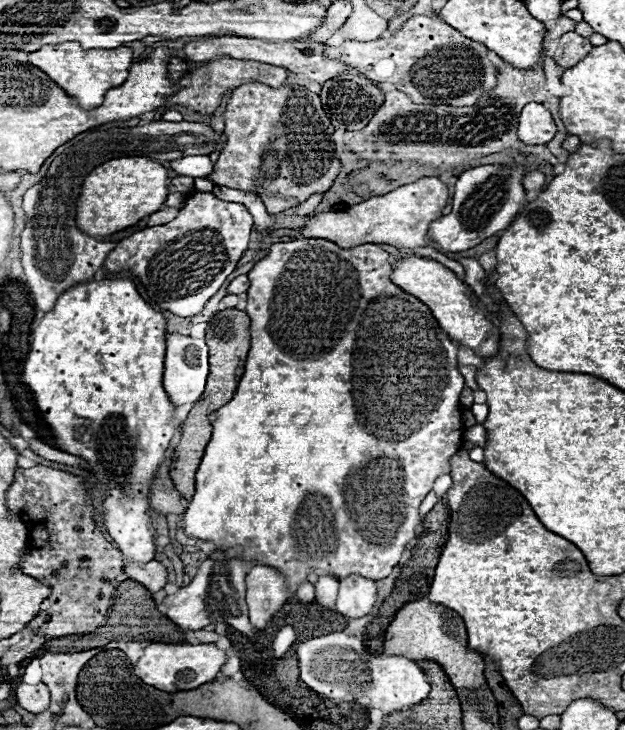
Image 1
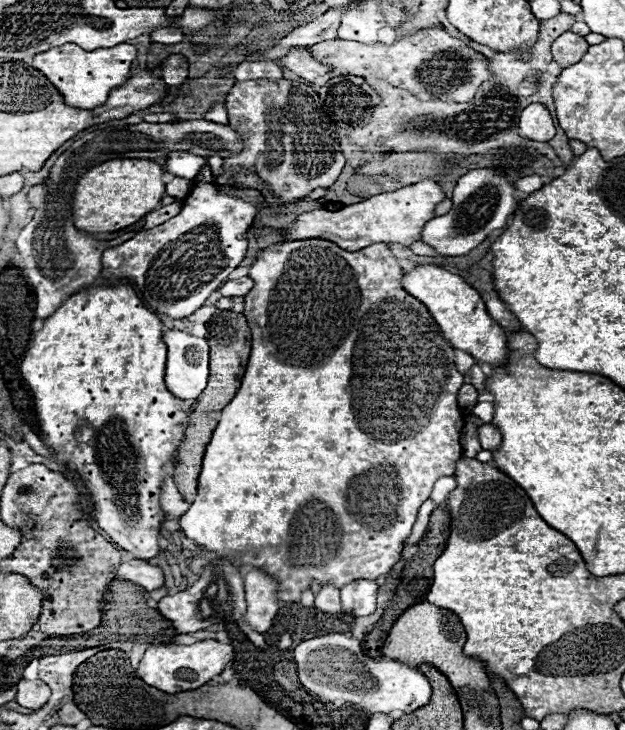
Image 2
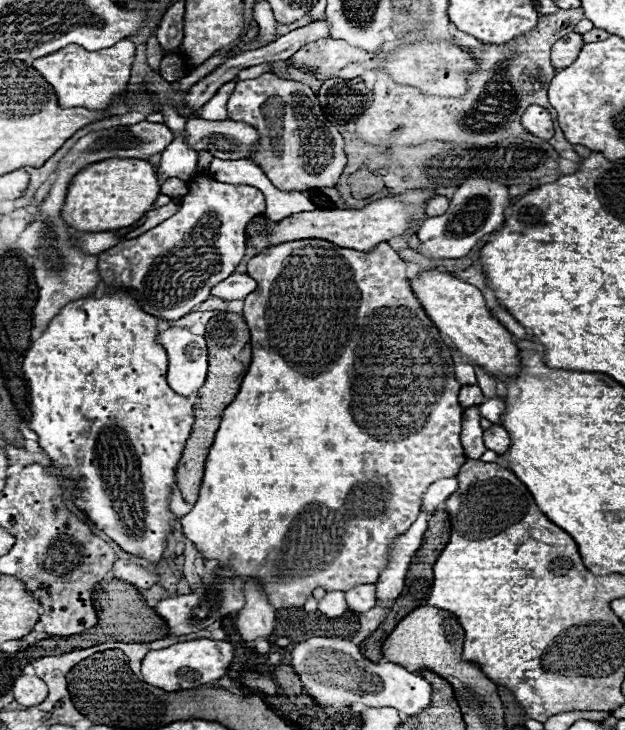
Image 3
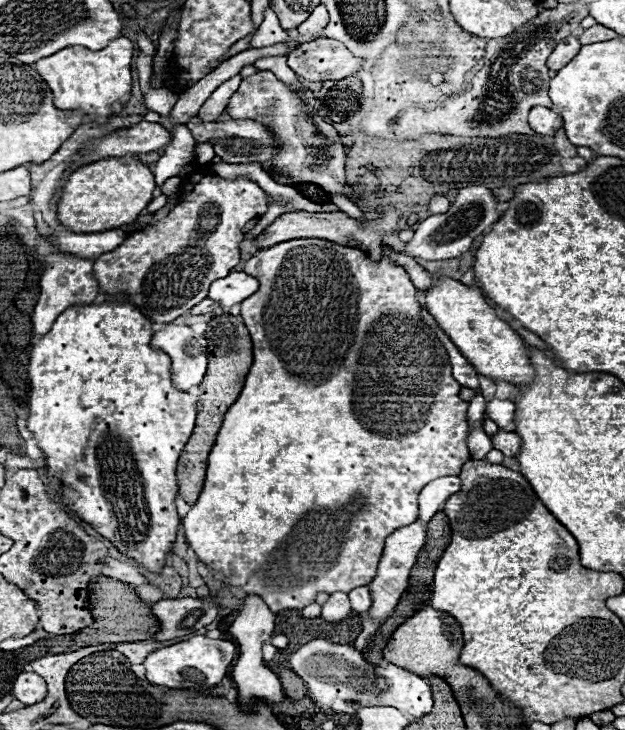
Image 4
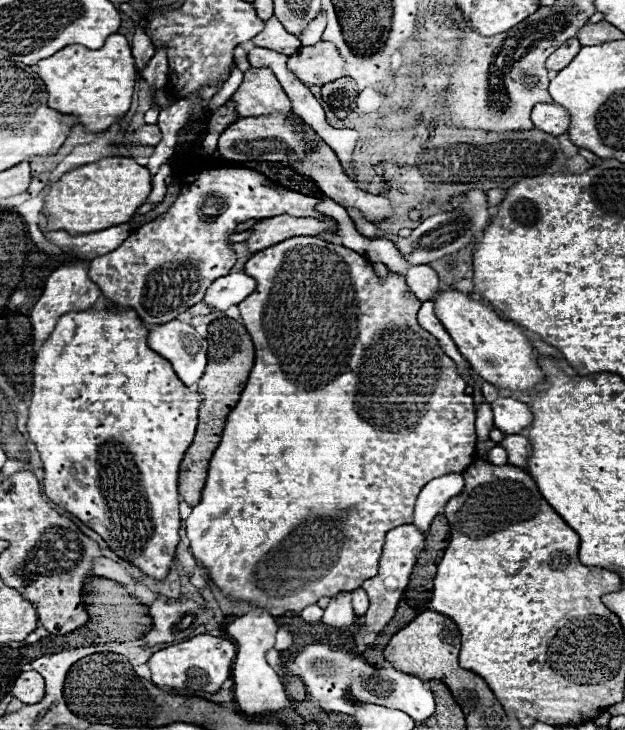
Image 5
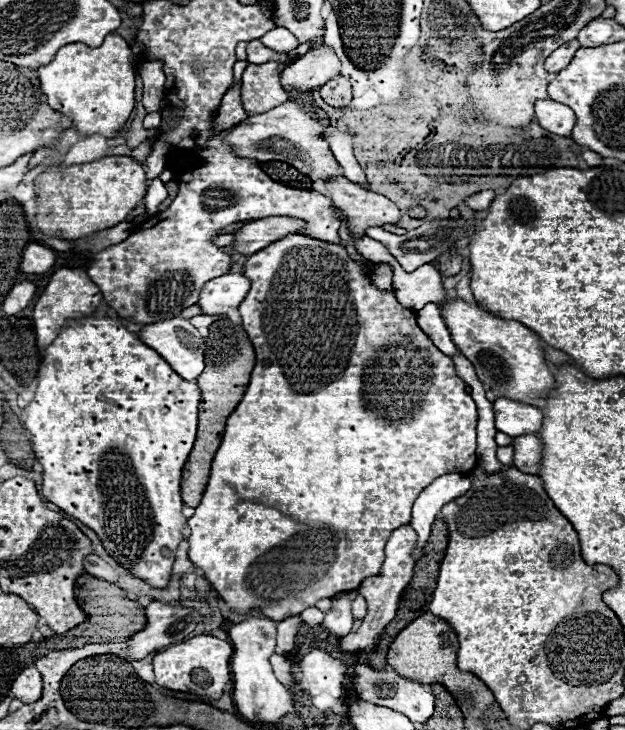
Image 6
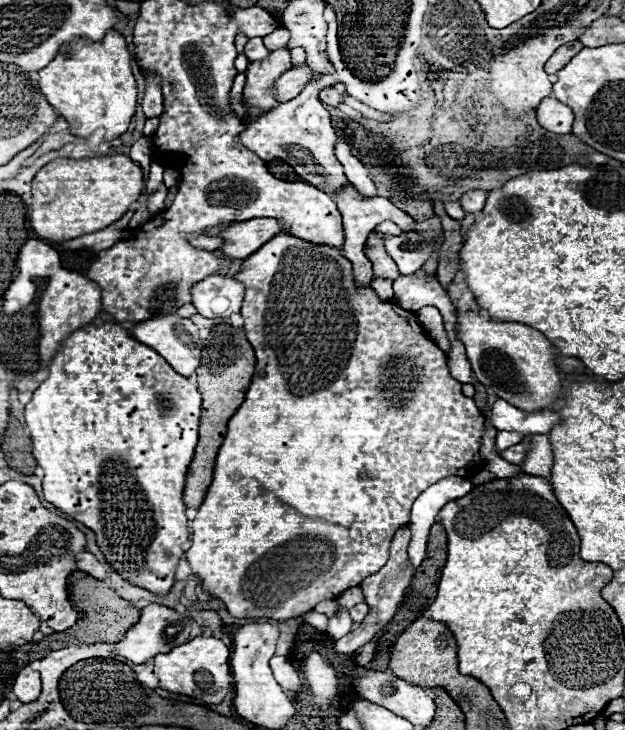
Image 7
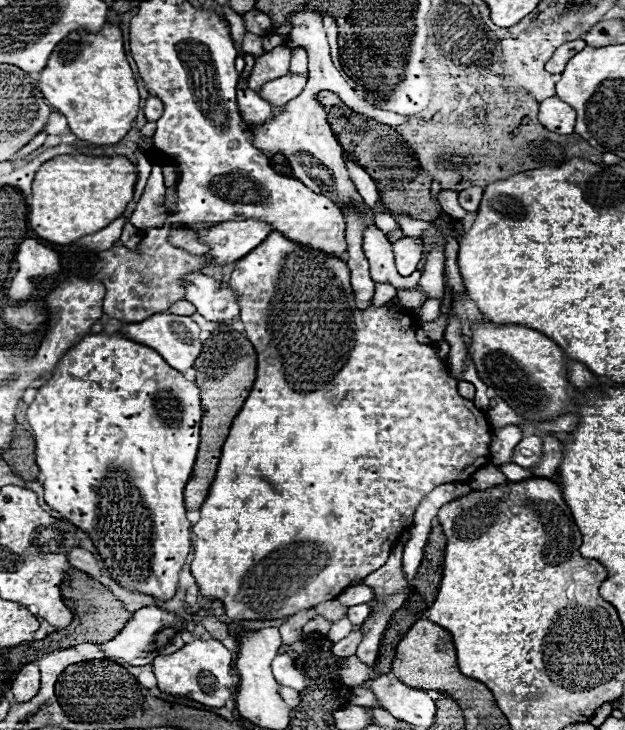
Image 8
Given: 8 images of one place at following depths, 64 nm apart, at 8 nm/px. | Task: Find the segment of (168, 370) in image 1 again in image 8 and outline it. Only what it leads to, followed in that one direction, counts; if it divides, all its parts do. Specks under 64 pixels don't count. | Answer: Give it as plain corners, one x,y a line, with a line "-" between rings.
154,314
142,322
132,322
132,324
124,324
120,334
124,338
130,338
138,344
144,344
152,350
156,350
172,368
176,368
178,372
186,372
188,368
192,368
194,360
198,358
202,344
198,340
200,336
200,328
198,324
190,318
190,316
174,316
174,314

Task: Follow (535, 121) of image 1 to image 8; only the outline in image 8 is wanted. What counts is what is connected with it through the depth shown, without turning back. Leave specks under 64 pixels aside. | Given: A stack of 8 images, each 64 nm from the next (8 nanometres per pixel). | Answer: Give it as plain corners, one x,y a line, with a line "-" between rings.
550,96
540,102
540,122
552,132
558,134
572,134
574,132
574,122
576,122
576,112
570,104
558,100
556,96

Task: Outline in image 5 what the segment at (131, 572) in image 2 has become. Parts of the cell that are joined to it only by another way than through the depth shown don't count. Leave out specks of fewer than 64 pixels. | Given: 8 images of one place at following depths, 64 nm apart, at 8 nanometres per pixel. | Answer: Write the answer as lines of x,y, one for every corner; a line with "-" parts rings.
100,556
94,560
94,566
92,566
92,574
98,574
102,578
108,578
108,580
116,580
116,582
122,582
122,584
128,584
128,582
134,582
134,578
122,568
118,566
116,562

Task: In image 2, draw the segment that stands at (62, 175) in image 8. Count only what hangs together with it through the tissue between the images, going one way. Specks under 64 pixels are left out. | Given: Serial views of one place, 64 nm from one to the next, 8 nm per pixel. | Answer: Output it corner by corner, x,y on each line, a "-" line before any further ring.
122,158
106,160
88,170
76,184
72,198
72,220
78,230
88,234
116,232
138,222
148,212
156,210
164,198
164,170
152,160

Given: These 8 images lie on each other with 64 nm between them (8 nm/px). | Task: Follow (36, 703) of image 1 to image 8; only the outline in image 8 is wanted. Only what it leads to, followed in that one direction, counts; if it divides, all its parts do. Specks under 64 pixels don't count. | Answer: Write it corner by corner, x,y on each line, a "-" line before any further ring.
26,664
12,682
12,694
18,702
32,700
40,690
40,670
36,664

